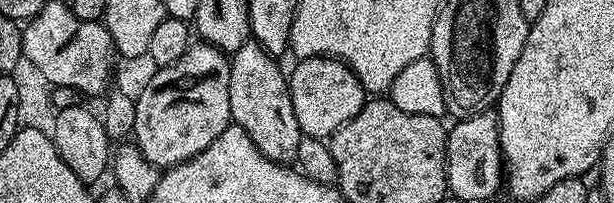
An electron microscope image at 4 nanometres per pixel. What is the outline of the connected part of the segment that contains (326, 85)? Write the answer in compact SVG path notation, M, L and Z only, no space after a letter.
M319 55L313 59L301 59L295 65L297 67L288 75L288 88L290 97L294 101L294 117L298 117L301 136L331 140L339 127L346 125L346 121L350 121L364 108L366 102L364 86L358 81L354 72L340 59Z

